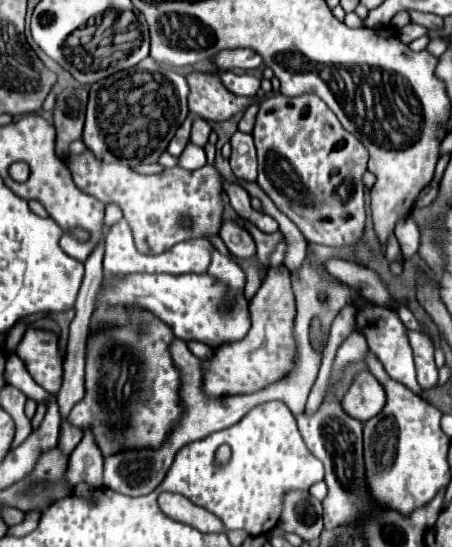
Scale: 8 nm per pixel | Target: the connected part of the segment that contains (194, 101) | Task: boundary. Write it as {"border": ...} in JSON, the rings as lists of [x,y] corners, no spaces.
{"border":[[[191,72],[185,76],[189,84],[189,112],[207,122],[223,122],[245,110],[253,100],[235,96],[225,90],[217,74]]]}

